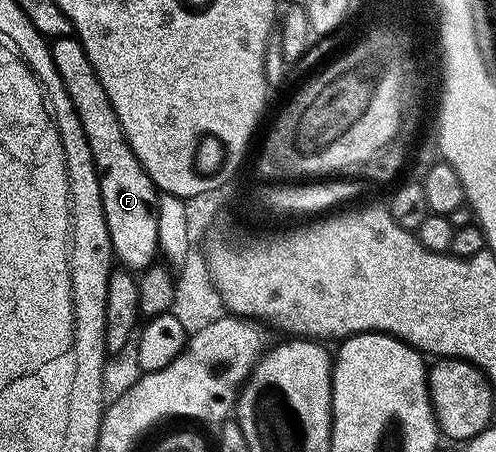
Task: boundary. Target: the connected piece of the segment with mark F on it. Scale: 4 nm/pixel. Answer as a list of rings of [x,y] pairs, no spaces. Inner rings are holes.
[[[73,35],[59,36],[50,44],[50,53],[62,79],[61,91],[66,92],[78,115],[78,124],[86,135],[90,156],[98,167],[96,184],[106,187],[106,193],[100,197],[100,211],[106,219],[117,263],[126,270],[145,270],[155,263],[154,256],[159,255],[157,222],[160,212],[158,208],[154,209],[155,186],[130,149],[130,143],[126,141],[124,130],[116,118],[116,110],[92,62],[88,62],[82,43]]]

